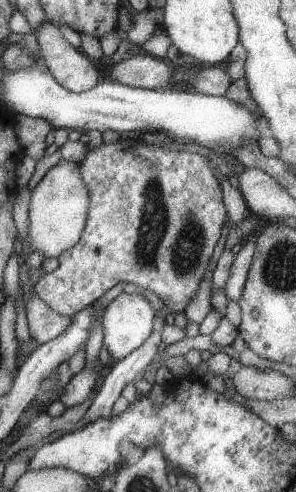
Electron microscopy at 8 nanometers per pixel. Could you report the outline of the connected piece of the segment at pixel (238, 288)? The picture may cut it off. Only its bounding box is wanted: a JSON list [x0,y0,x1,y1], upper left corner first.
[225,241,257,301]

